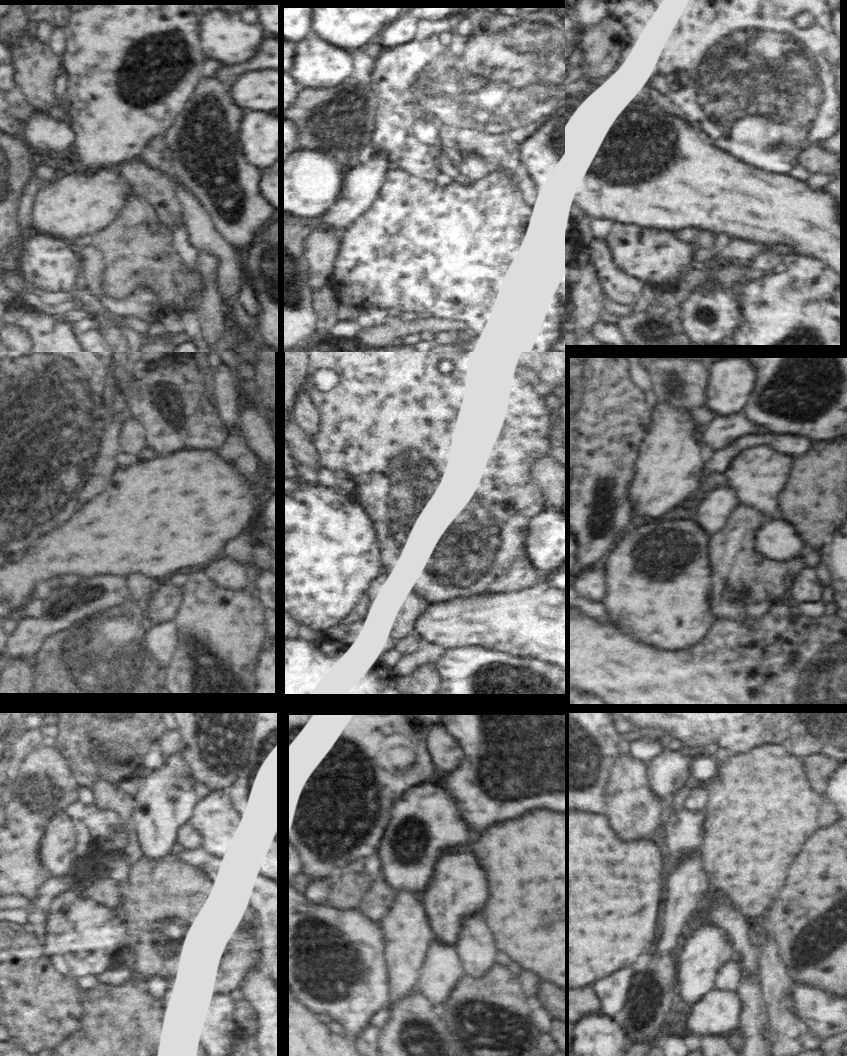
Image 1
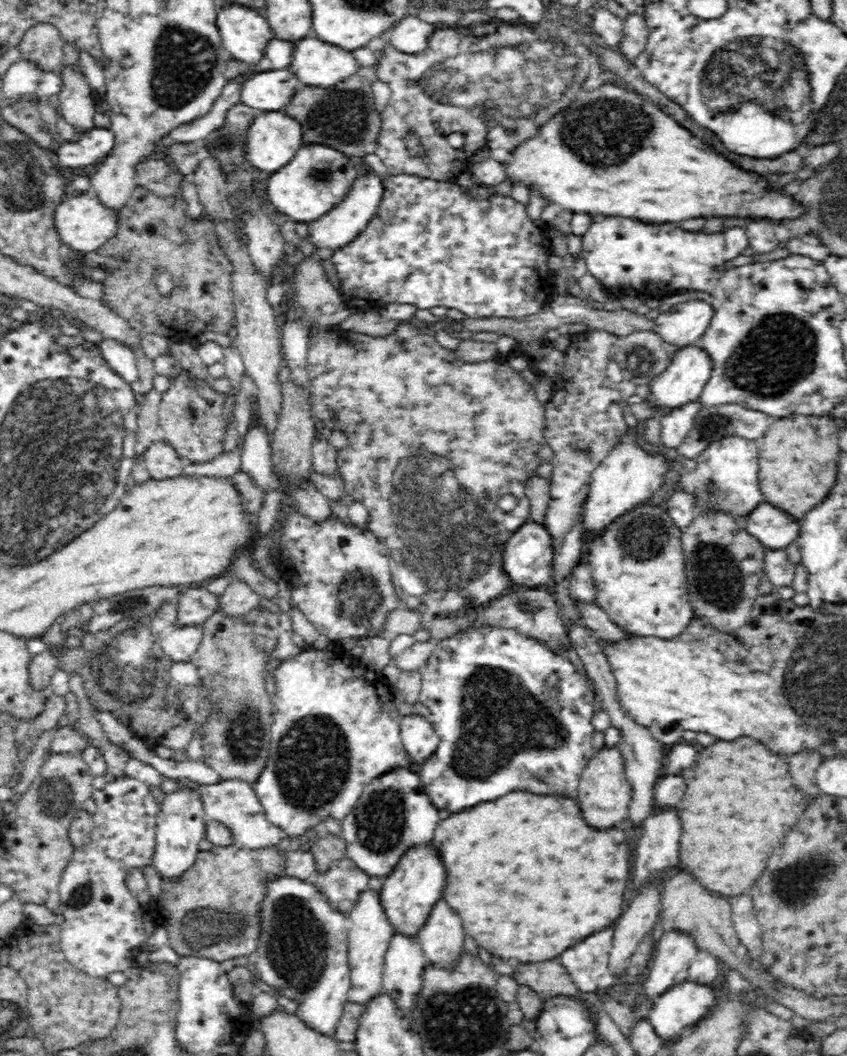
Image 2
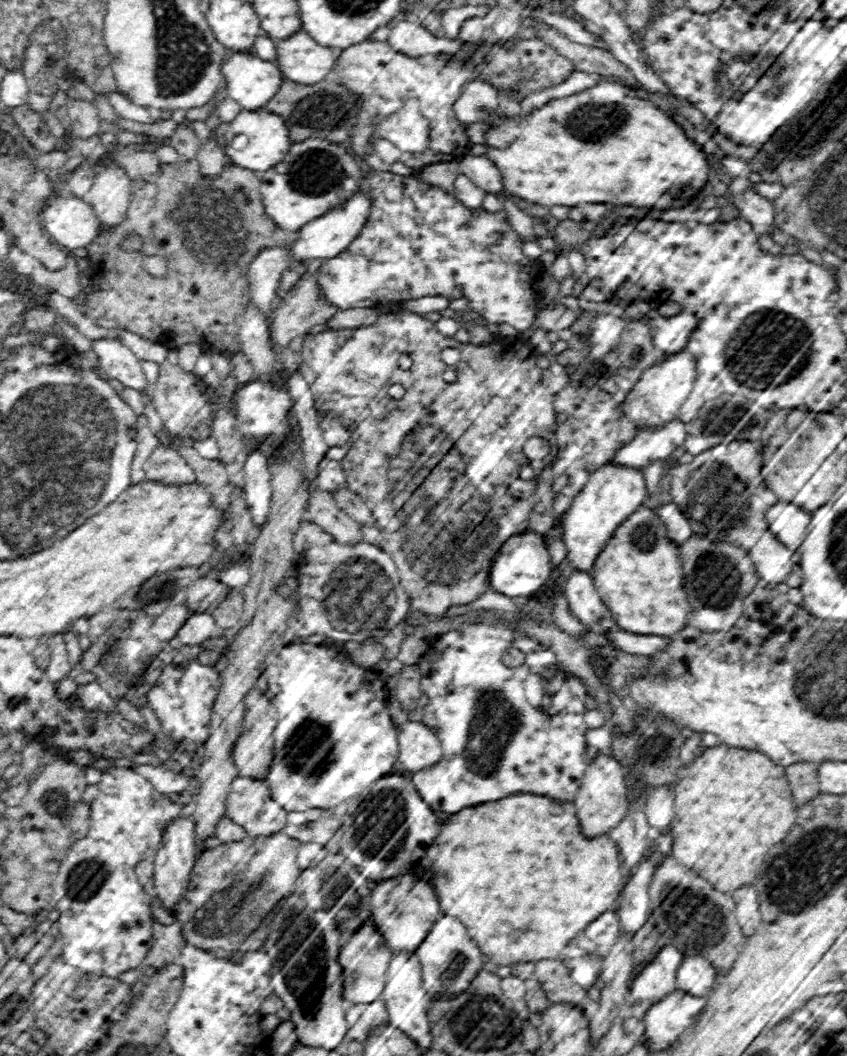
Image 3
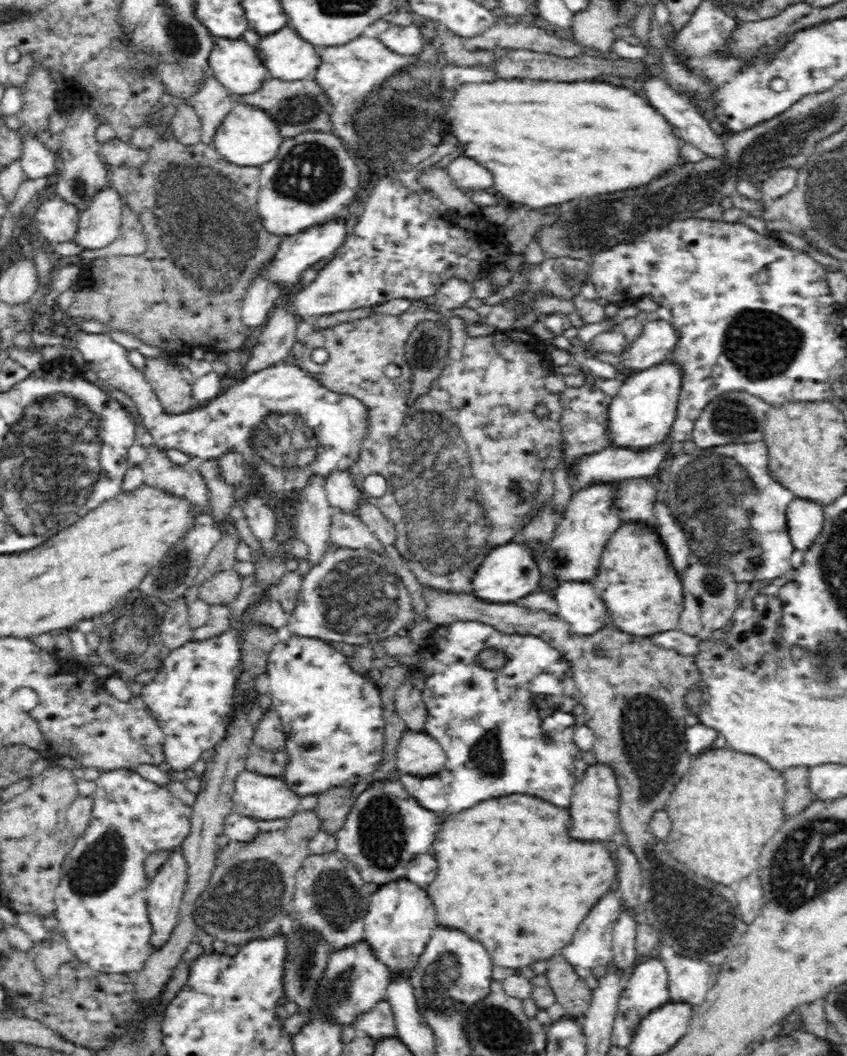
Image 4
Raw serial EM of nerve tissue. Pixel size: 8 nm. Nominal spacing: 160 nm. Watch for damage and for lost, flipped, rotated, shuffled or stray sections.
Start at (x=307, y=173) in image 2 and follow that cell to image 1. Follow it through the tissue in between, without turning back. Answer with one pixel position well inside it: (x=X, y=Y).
(x=309, y=182)

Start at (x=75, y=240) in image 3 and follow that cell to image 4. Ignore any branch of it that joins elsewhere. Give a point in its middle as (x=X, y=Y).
(x=56, y=219)

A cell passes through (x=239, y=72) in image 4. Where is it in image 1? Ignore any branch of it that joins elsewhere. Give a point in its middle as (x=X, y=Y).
(x=264, y=90)

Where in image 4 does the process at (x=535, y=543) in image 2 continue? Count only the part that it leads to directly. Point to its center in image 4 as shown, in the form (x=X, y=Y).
(x=509, y=573)

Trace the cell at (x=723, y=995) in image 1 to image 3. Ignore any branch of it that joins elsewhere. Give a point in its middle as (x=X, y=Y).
(x=667, y=1020)

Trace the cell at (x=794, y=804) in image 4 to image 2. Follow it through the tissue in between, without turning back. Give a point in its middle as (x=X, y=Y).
(x=803, y=769)

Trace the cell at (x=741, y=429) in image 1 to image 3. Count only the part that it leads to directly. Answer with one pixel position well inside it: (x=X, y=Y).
(x=662, y=444)

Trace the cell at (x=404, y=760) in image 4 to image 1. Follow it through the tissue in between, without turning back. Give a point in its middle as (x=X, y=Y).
(x=445, y=753)

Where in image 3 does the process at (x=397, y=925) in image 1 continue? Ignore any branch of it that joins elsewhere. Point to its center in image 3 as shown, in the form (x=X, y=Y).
(x=363, y=960)

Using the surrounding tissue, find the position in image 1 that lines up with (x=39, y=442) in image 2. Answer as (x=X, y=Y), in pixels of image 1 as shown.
(x=10, y=420)

